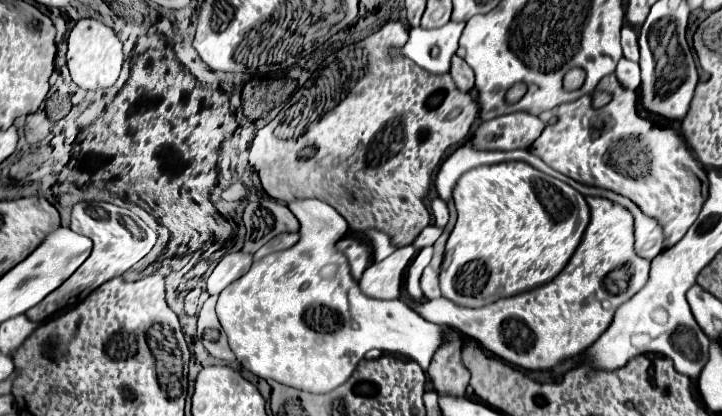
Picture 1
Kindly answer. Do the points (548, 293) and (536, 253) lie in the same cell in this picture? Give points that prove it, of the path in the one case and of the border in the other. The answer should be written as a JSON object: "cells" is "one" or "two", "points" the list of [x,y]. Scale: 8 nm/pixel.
{"cells":"two","points":[[508,297],[521,294],[521,292],[526,292],[527,290],[533,290],[533,288],[538,288],[547,282],[551,282],[565,268],[576,249]]}

